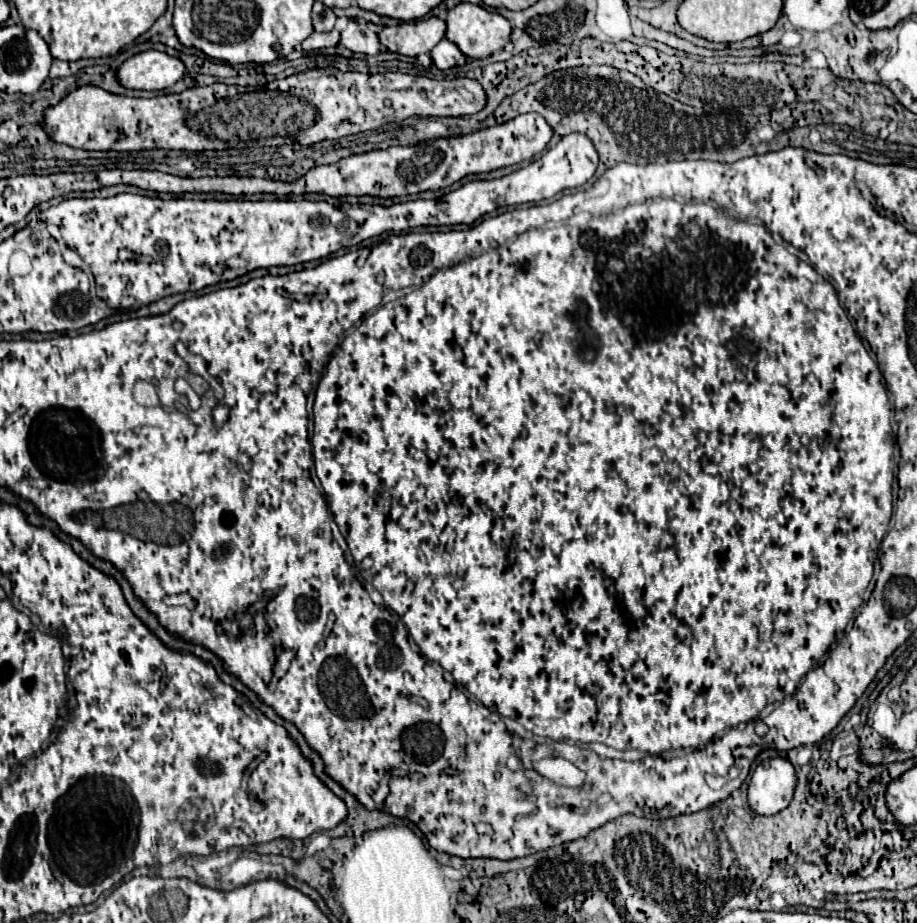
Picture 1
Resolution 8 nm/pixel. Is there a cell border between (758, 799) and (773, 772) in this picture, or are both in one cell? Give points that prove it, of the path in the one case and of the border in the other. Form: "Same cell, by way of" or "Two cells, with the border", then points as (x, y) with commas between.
Same cell, by way of (762, 795)

